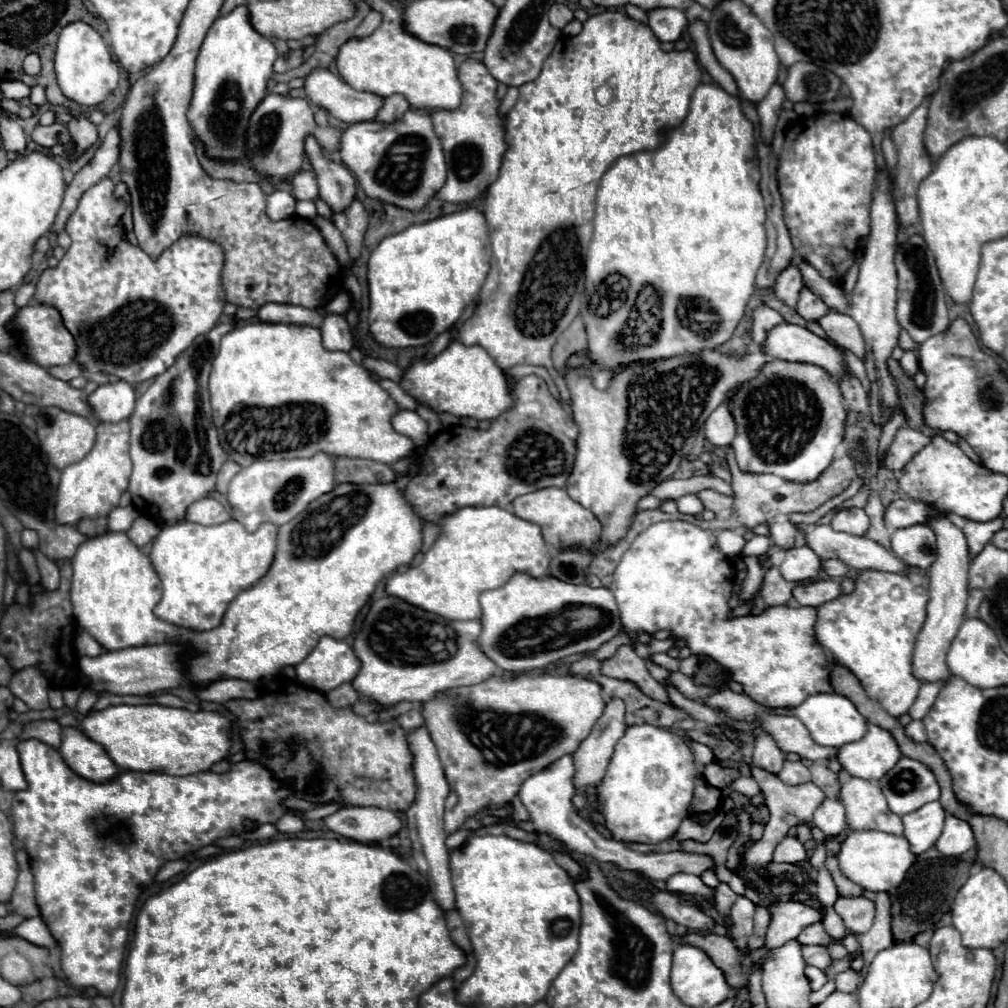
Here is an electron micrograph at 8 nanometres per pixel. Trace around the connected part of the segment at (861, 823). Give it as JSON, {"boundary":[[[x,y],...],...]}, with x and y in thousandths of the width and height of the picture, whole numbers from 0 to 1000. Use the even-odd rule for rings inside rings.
{"boundary":[[[841,773],[833,783],[833,795],[839,801],[839,814],[849,824],[877,824],[895,828],[895,811],[881,803],[873,779],[859,773]]]}

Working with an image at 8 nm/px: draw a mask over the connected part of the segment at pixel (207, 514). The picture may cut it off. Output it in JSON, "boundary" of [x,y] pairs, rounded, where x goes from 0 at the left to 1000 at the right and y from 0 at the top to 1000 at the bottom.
{"boundary":[[[202,493],[187,503],[185,517],[198,519],[198,521],[216,521],[228,515],[228,509],[222,505],[222,501],[210,493]]]}

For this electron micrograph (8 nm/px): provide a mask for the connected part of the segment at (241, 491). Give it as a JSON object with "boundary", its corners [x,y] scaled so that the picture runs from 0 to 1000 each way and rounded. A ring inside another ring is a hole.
{"boundary":[[[315,449],[310,453],[302,455],[280,455],[280,457],[252,457],[248,463],[240,465],[236,471],[226,481],[226,497],[230,501],[230,513],[240,519],[246,527],[254,527],[260,519],[272,519],[272,521],[282,521],[290,513],[294,513],[298,507],[306,503],[312,495],[321,491],[323,487],[329,487],[333,479],[333,467],[331,467],[331,451]],[[286,477],[292,477],[296,481],[294,495],[290,501],[284,501],[276,505],[274,501],[274,491],[286,481]]]}

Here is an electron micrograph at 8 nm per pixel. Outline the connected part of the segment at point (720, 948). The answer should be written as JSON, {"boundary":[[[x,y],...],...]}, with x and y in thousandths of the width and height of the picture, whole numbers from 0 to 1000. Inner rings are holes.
{"boundary":[[[681,926],[677,930],[677,936],[696,941],[706,951],[706,955],[718,965],[724,979],[736,979],[742,975],[740,963],[732,951],[732,943],[724,932],[714,930],[710,926]]]}

